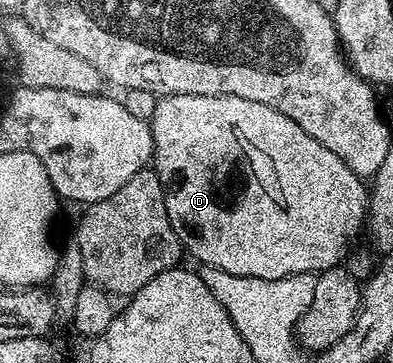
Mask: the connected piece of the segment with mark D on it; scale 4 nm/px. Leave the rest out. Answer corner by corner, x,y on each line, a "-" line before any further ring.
168,94
160,97
155,104
155,111
149,120
151,127
151,135
153,136
153,169
155,175
160,180
160,190
163,191
163,199
165,200
165,208
167,209
167,218
173,224
173,228
177,232
179,242
183,245
184,251
188,255
199,261
203,266
212,266
218,270
229,272
233,276
245,276
246,278
256,278
257,280
281,280
290,274
310,274
312,272
322,272
324,270
334,270
344,261
345,255
348,253
347,237
355,238
365,226
367,216
367,195
368,187
365,185
364,179
352,172
346,164
337,156
333,156
333,152
329,152
329,148
325,148
325,144
321,144
317,140
313,140
313,136
309,136
309,132
305,132
305,128
301,128
301,124
297,124
293,120
289,120
289,116
285,116
281,112
277,112
277,108
269,108
269,104
261,104
257,100
245,100
241,96
197,96
196,94

